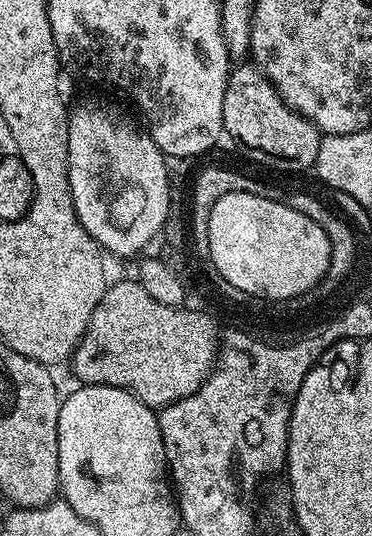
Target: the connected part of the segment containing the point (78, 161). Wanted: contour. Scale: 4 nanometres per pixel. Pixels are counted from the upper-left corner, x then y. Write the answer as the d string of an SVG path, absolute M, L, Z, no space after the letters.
M81 103L69 111L69 180L75 213L89 236L121 259L140 256L169 215L167 156L138 127L105 103Z

